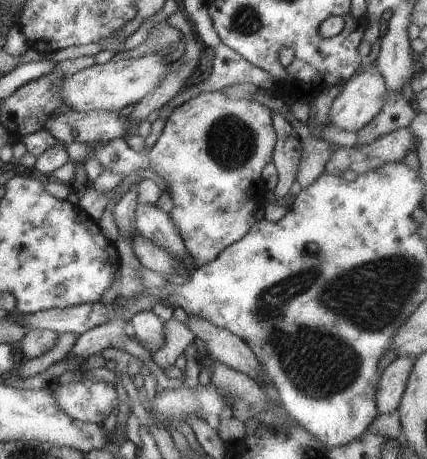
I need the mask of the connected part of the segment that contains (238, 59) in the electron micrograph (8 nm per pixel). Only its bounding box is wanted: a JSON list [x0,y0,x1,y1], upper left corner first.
[138,44,281,155]

